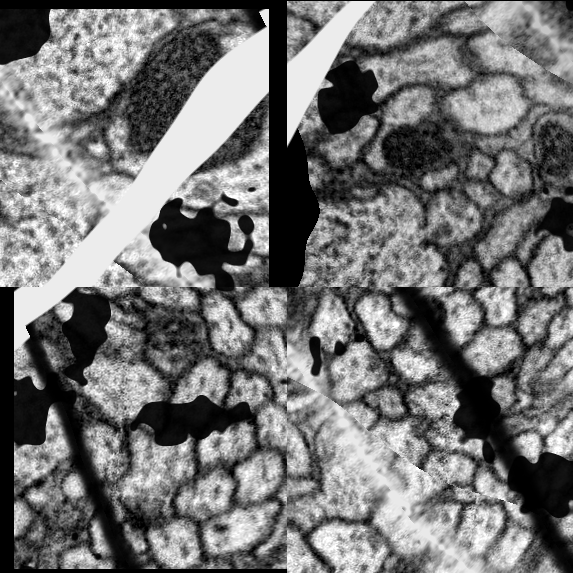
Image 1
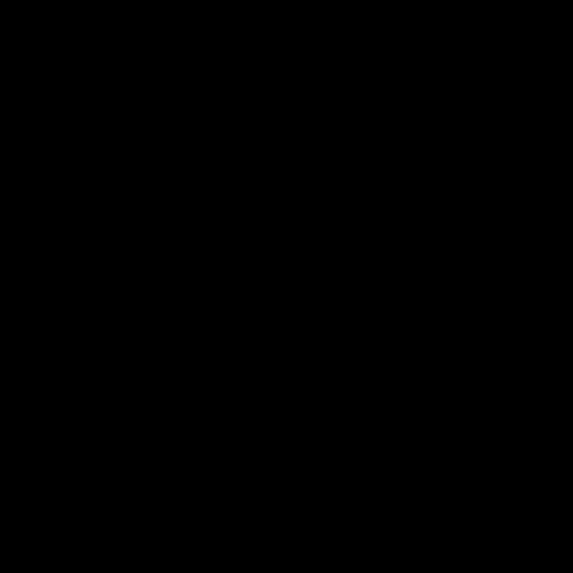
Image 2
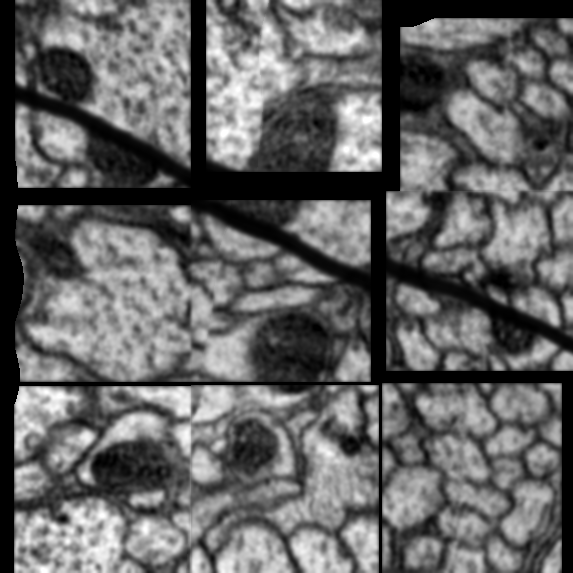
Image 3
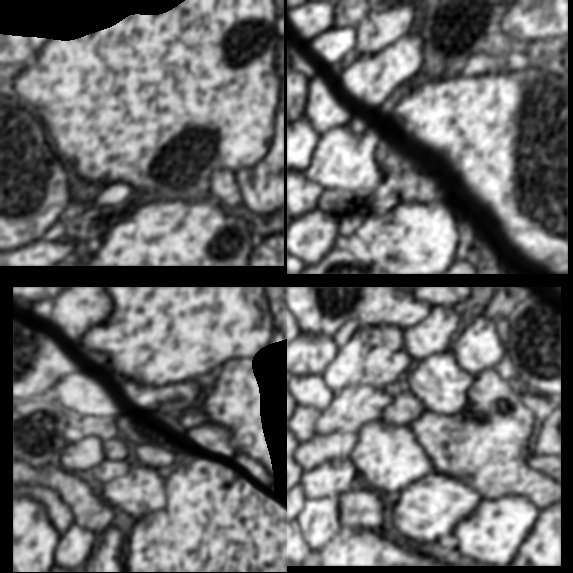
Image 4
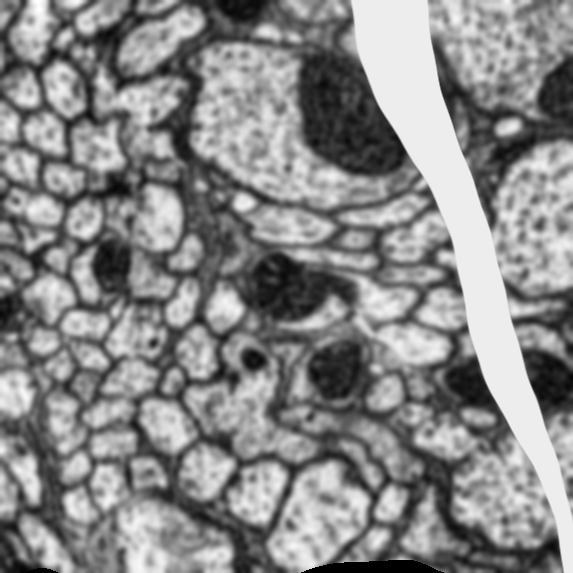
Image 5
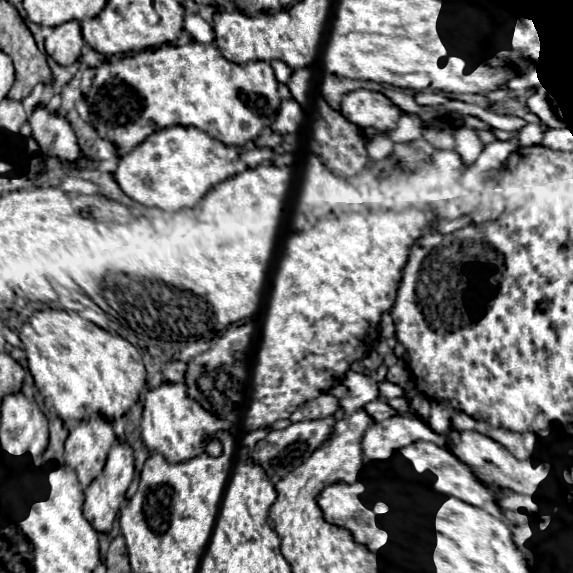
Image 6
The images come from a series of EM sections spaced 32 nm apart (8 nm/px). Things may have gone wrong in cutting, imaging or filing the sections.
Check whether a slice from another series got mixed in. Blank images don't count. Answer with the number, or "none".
6

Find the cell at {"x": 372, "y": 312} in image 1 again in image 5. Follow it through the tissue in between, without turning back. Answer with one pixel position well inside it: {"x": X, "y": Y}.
{"x": 182, "y": 310}

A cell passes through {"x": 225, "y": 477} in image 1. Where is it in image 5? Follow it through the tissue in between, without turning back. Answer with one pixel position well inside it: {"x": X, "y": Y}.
{"x": 63, "y": 179}

